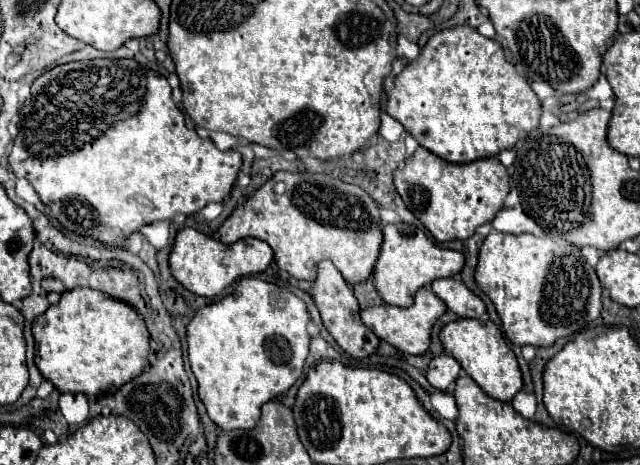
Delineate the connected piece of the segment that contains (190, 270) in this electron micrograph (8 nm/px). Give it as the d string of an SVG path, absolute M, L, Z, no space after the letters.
M188 226L178 230L178 234L174 238L172 252L168 256L172 276L186 290L190 290L198 296L206 296L206 298L218 296L228 284L232 284L244 276L266 270L272 260L274 260L272 248L262 240L242 238L234 244L222 244L222 242L218 242L218 240L214 240L194 228L188 228Z

